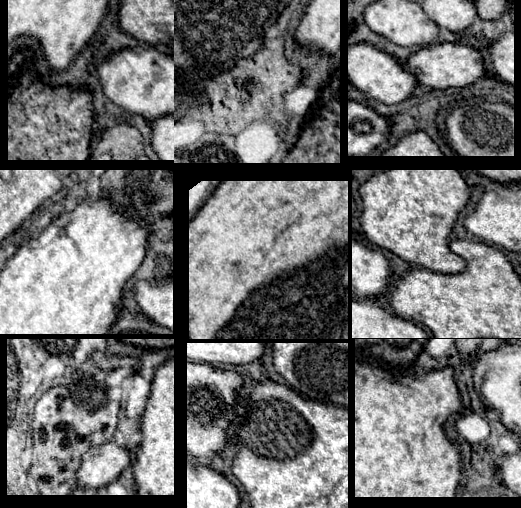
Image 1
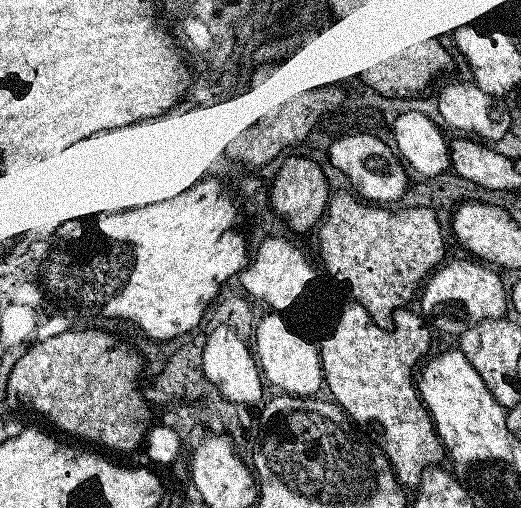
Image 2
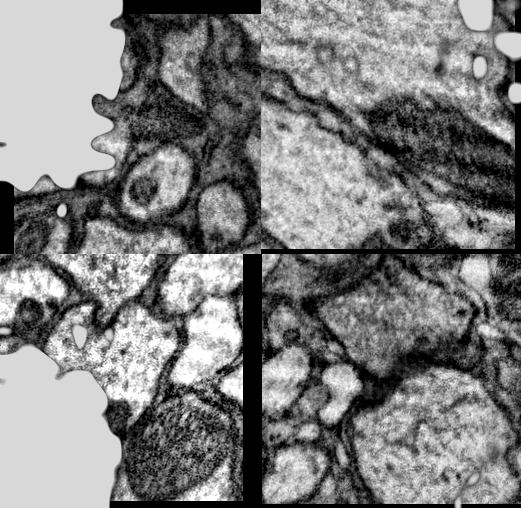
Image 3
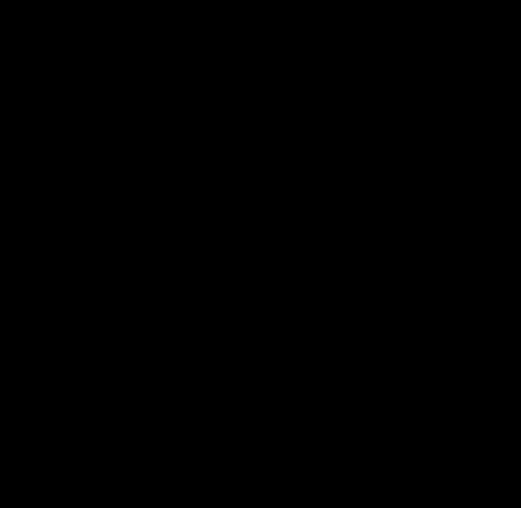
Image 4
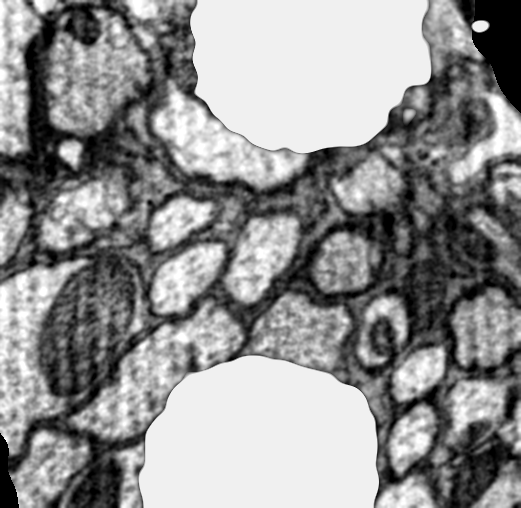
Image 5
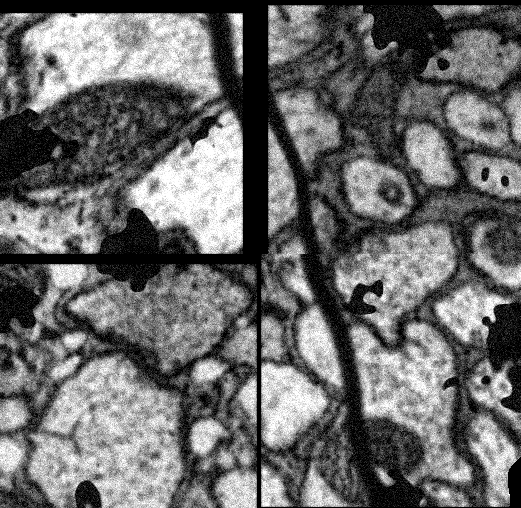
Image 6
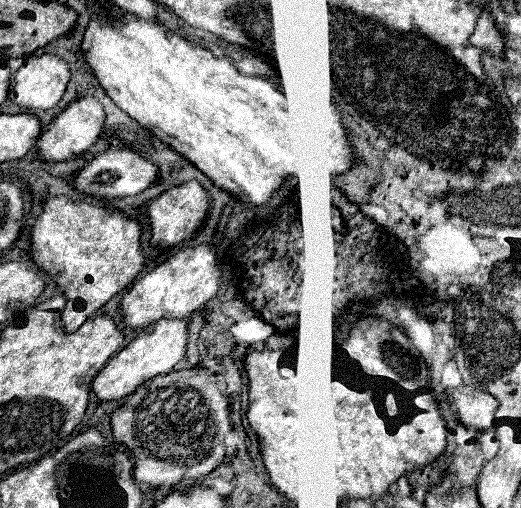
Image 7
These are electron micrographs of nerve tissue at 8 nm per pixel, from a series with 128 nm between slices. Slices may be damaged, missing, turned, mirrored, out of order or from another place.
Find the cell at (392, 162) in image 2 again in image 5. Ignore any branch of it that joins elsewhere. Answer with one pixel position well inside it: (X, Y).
(385, 326)

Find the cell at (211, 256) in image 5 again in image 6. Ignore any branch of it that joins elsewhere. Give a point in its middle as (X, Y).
(326, 341)

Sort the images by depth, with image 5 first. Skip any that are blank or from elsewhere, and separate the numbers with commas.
5, 2, 3, 6, 1, 7

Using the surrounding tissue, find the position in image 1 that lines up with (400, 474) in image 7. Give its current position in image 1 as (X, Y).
(375, 488)

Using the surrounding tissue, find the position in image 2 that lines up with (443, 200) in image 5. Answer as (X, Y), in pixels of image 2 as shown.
(234, 61)

